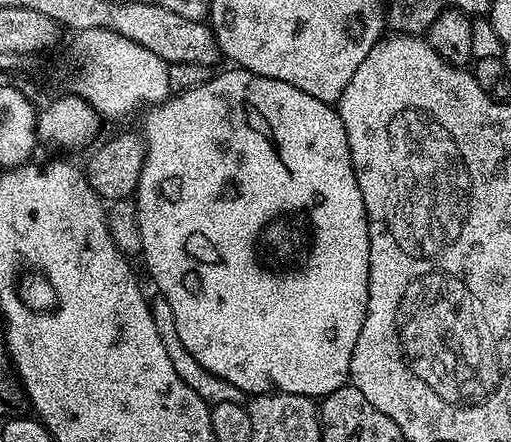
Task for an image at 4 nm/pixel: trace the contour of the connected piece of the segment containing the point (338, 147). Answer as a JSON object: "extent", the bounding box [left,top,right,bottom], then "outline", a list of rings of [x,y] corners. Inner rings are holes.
{"extent":[133,69,369,397],"outline":[[[242,69],[230,70],[223,71],[220,75],[219,72],[212,74],[211,79],[205,81],[205,85],[197,85],[197,89],[189,89],[188,91],[172,94],[170,97],[164,99],[162,103],[152,106],[146,112],[146,114],[148,113],[147,120],[143,123],[143,131],[141,130],[141,138],[145,144],[143,168],[141,169],[139,185],[135,188],[133,196],[135,220],[139,222],[139,232],[141,233],[141,241],[143,242],[141,260],[143,259],[144,265],[147,266],[146,274],[155,282],[156,292],[158,292],[162,299],[169,301],[169,309],[173,309],[173,317],[177,321],[177,337],[181,337],[181,343],[185,345],[185,349],[189,349],[189,353],[193,353],[193,357],[197,357],[200,365],[205,369],[209,369],[209,373],[213,373],[217,377],[229,381],[234,387],[239,387],[245,393],[262,393],[268,389],[274,389],[276,391],[284,391],[285,393],[322,397],[348,382],[351,374],[353,345],[357,343],[357,333],[361,331],[363,317],[367,312],[367,270],[369,269],[367,214],[363,209],[363,198],[357,185],[357,177],[353,173],[351,154],[349,153],[347,138],[345,137],[345,125],[341,121],[338,110],[332,104],[321,101],[317,97],[309,97],[309,93],[305,93],[285,81],[277,81],[273,77],[261,77],[252,71]]]}

